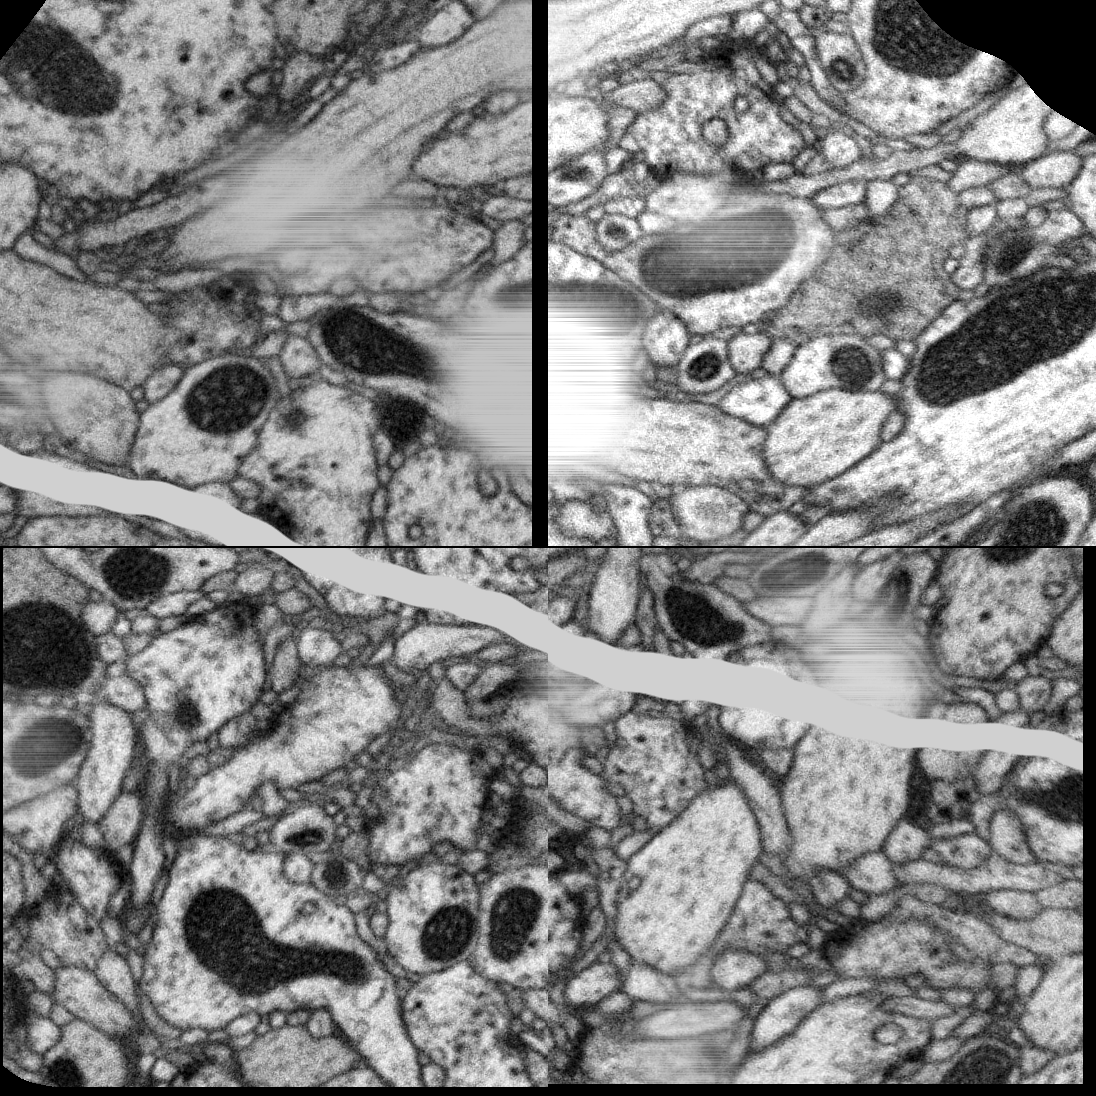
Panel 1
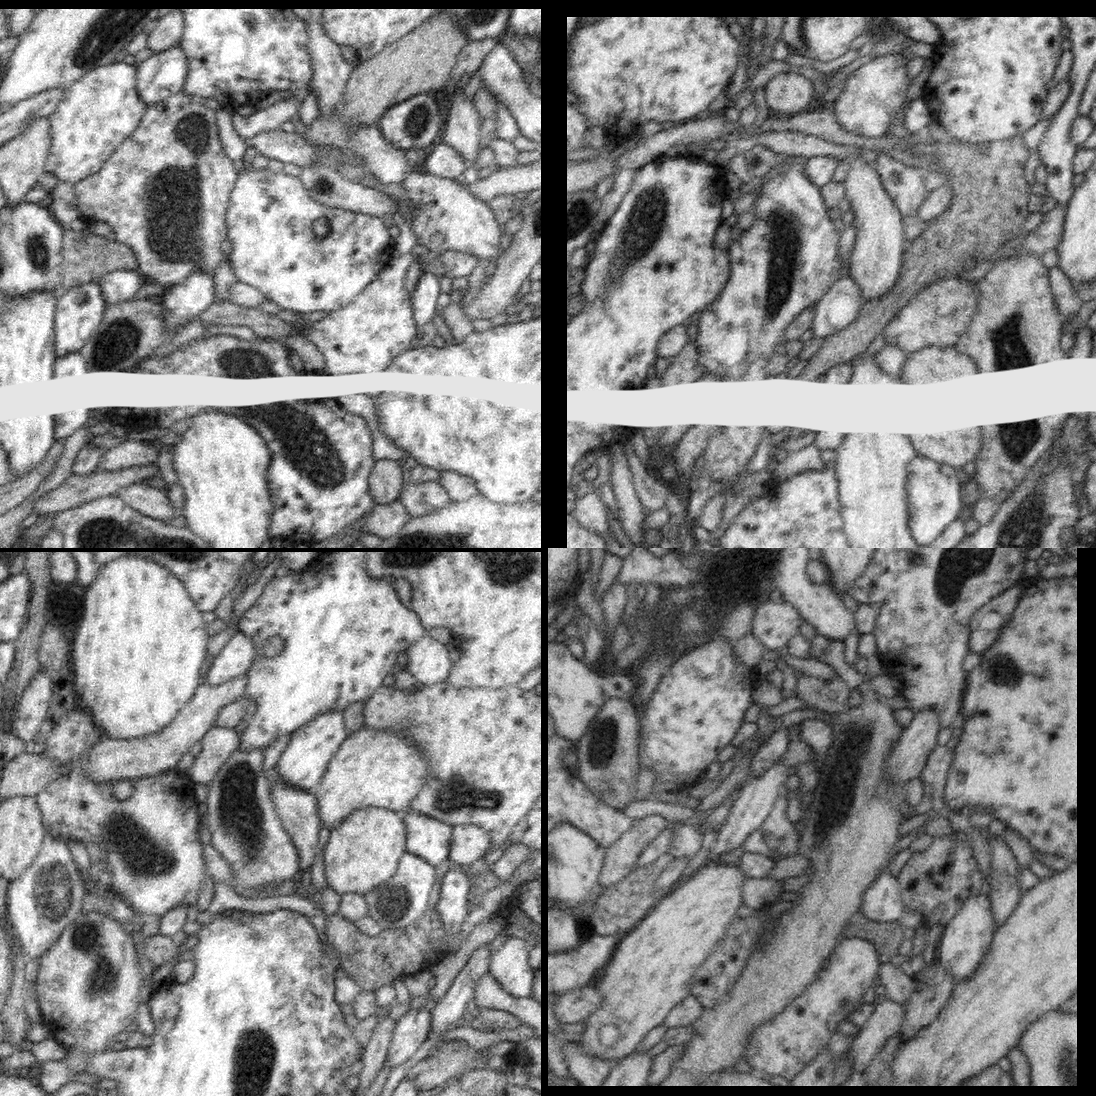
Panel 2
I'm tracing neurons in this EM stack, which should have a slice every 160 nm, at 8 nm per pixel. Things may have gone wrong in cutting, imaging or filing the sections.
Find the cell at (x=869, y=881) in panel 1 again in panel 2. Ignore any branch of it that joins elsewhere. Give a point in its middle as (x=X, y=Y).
(x=154, y=503)

